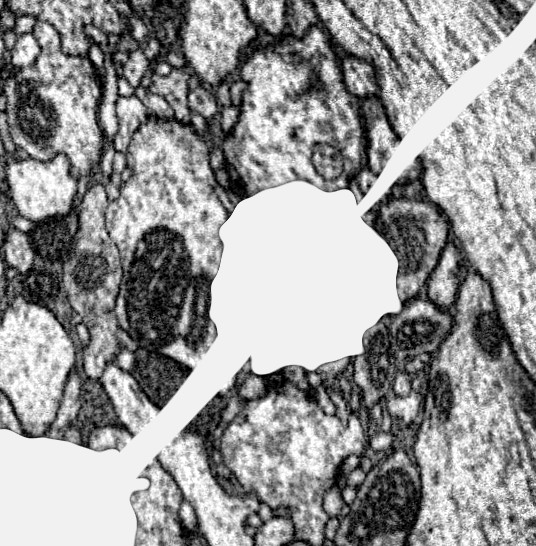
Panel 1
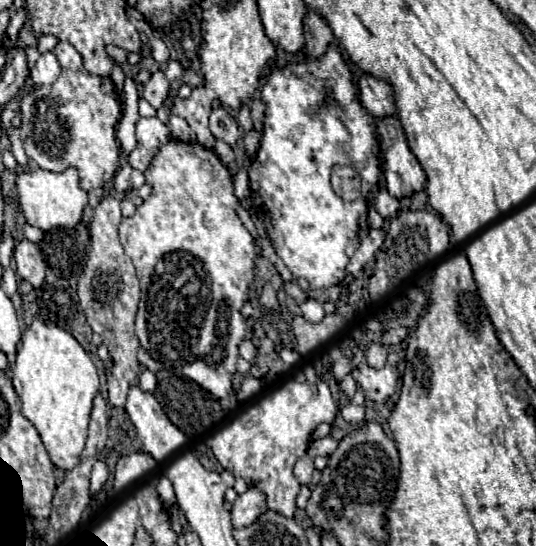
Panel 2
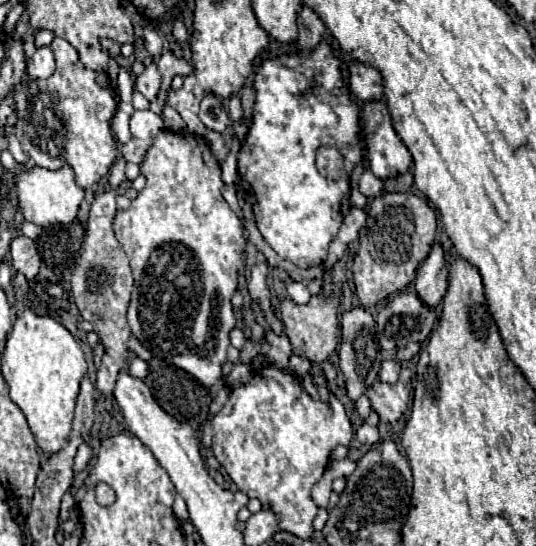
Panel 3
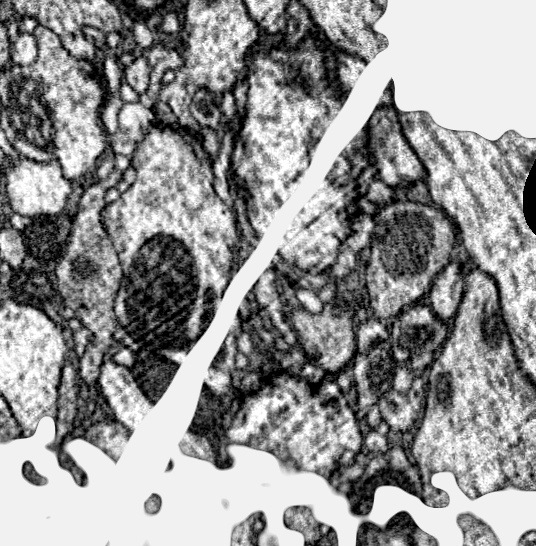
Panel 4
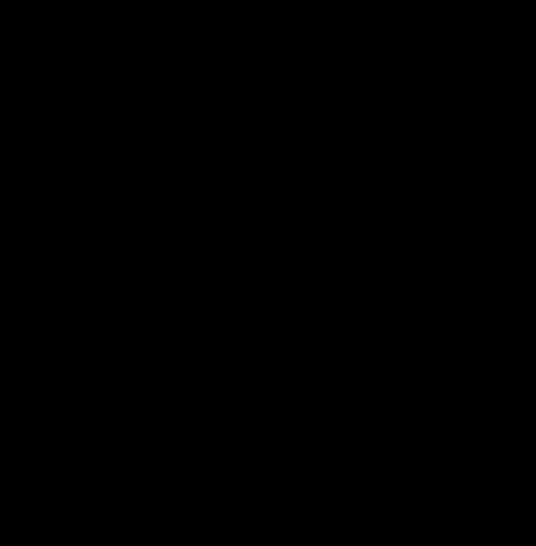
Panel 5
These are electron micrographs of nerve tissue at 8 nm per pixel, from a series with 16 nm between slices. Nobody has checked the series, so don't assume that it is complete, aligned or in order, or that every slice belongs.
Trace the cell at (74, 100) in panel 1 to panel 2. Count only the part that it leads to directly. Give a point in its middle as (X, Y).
(69, 124)

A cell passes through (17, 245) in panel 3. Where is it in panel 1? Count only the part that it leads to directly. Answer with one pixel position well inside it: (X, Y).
(19, 253)

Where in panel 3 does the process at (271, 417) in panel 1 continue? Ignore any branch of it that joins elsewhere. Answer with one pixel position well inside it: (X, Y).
(276, 443)

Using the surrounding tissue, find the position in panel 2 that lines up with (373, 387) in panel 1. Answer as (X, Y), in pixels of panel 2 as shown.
(344, 356)

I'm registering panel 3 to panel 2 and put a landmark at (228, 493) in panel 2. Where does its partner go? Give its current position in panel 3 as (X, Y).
(242, 511)

